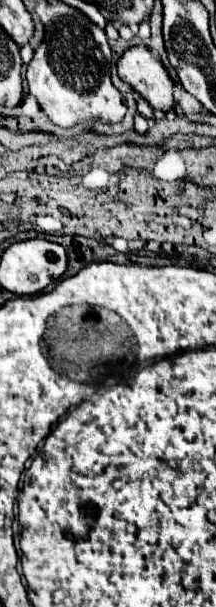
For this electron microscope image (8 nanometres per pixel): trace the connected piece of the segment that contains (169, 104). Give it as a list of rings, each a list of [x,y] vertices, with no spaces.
[[[133,46],[127,50],[117,62],[117,72],[119,78],[145,98],[153,110],[169,112],[175,108],[173,80],[165,66],[145,46]]]

